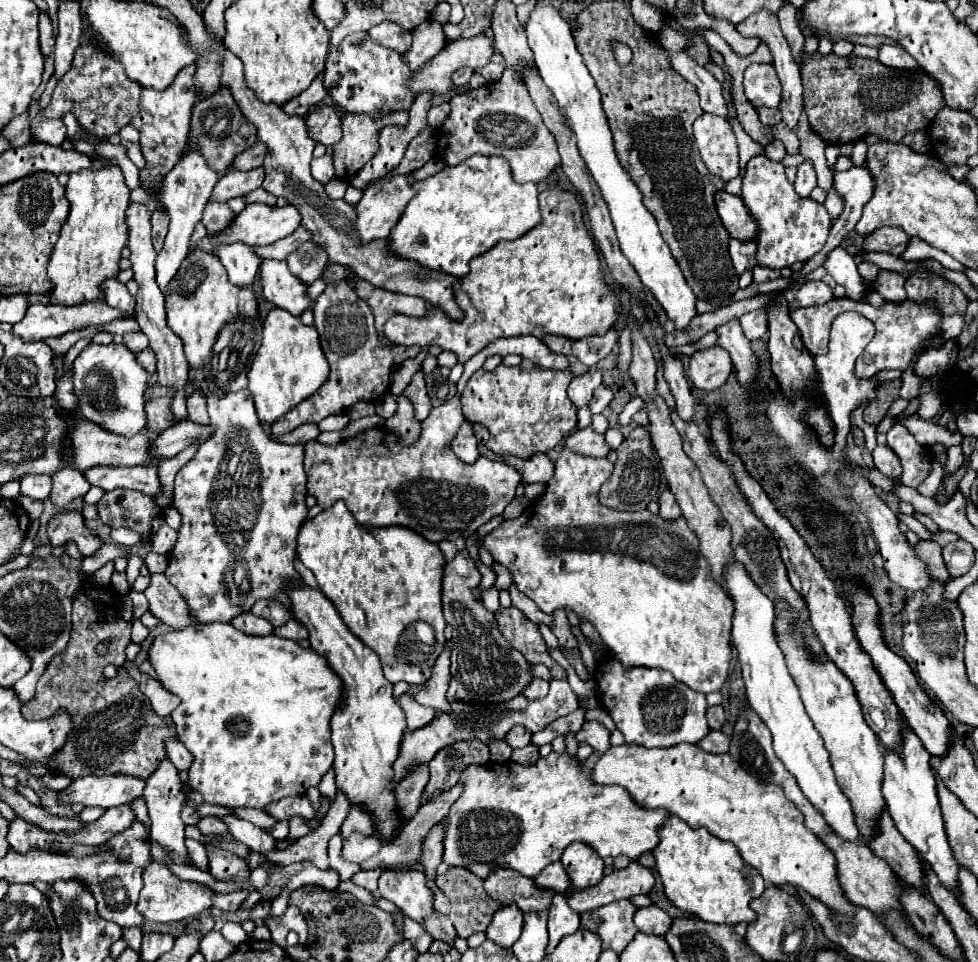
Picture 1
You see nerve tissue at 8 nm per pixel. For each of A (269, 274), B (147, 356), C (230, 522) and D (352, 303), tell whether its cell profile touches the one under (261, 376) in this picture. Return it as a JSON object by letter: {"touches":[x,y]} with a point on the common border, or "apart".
{"A":{"touches":[285,310]},"B":"apart","C":{"touches":[254,404]},"D":{"touches":[324,381]}}

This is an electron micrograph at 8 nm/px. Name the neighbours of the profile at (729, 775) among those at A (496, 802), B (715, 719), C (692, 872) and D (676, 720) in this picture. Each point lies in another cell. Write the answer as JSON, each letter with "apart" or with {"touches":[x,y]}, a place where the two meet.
{"A":{"touches":[624,788]},"B":"apart","C":{"touches":[722,840]},"D":{"touches":[661,746]}}

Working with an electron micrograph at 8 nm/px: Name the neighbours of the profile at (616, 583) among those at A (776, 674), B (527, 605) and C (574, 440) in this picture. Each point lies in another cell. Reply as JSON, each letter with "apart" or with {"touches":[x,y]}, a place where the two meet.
{"A":{"touches":[731,621]},"B":{"touches":[531,599]},"C":{"touches":[582,455]}}

